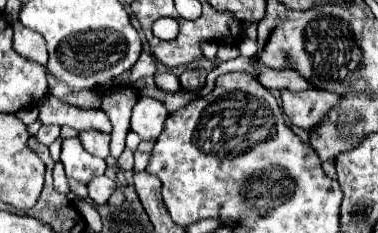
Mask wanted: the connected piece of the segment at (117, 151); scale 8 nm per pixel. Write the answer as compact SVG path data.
M121 88L103 96L101 108L111 118L111 124L113 124L113 132L111 132L113 160L117 160L125 148L125 136L129 132L129 118L131 118L131 108L135 100L137 100L137 94L133 88Z

